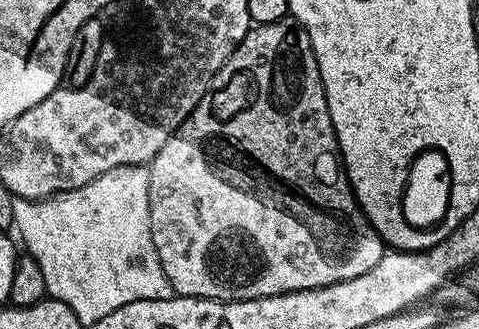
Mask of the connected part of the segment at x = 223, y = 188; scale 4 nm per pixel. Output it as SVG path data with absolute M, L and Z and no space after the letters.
M291 16L277 22L253 25L242 44L238 44L236 51L214 76L206 96L198 100L194 112L190 112L186 121L172 132L166 144L162 144L158 156L154 156L147 167L150 172L150 232L154 248L158 252L158 260L162 264L162 272L166 272L166 280L170 280L173 291L179 297L241 302L299 290L313 290L338 284L342 280L354 280L354 276L370 272L370 268L374 268L374 264L378 264L378 260L382 260L386 252L384 239L365 216L348 182L348 175L344 173L340 145L334 132L330 108L326 104L326 92L322 76L318 72L318 60L314 56L310 36L306 36L299 22Z

